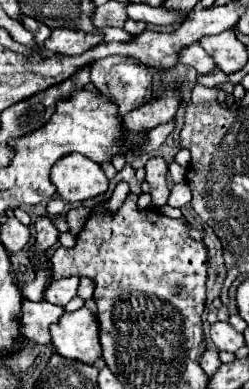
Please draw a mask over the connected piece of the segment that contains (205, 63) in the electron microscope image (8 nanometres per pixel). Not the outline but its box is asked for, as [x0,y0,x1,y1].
[178,44,214,74]

